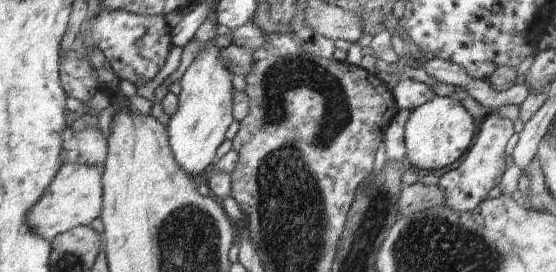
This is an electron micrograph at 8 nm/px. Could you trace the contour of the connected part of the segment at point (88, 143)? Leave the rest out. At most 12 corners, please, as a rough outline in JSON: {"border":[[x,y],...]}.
{"border":[[87,126],[61,132],[63,164],[103,166],[107,138]]}

